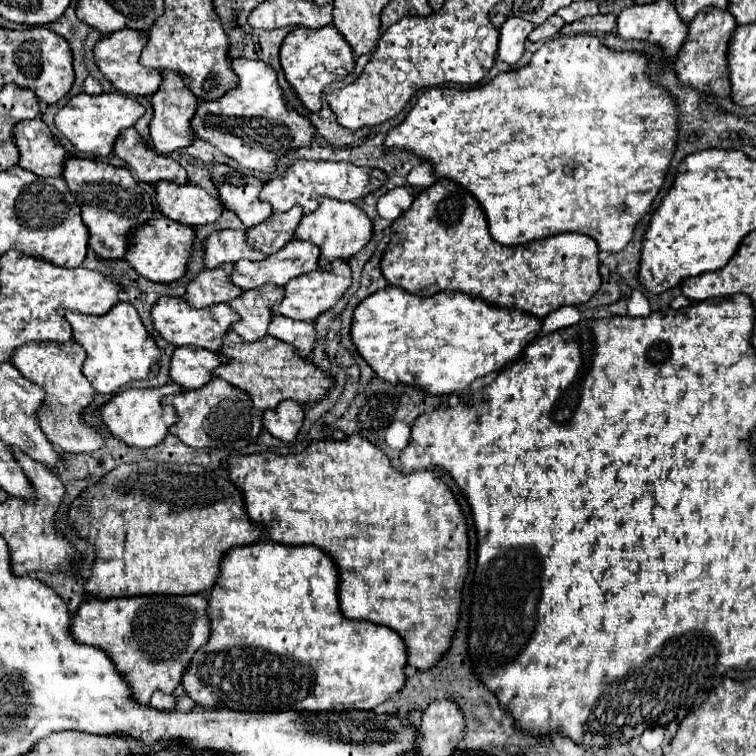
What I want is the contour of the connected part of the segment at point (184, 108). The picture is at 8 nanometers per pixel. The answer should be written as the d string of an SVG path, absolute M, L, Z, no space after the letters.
M173 70L163 72L163 84L151 96L151 104L153 104L153 120L149 124L149 132L153 146L159 154L171 154L175 150L183 150L189 144L193 144L195 134L191 130L191 118L197 110L199 98L193 96L193 92L189 92L189 86L185 84L185 80L181 80L179 74L175 74Z

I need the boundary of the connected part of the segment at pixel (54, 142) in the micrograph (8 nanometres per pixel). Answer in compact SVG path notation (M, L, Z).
M39 118L23 120L15 126L15 144L19 148L19 166L41 176L59 178L63 162L69 158L61 142L51 134L47 124Z

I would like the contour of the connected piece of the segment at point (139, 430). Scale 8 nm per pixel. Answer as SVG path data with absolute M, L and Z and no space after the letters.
M167 384L167 386L161 386L161 388L153 388L153 390L125 390L125 392L119 392L117 396L113 396L111 402L107 402L103 408L101 408L101 420L105 424L105 428L121 442L129 444L129 446L135 446L135 448L151 448L151 446L157 446L167 434L169 434L169 428L179 420L177 418L177 412L171 404L163 404L161 400L169 394L177 394L181 392L183 388L177 386L177 384Z

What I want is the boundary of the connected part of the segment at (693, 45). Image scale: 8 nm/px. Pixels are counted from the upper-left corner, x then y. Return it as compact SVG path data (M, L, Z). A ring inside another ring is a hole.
M707 8L705 12L699 12L695 16L695 20L689 24L687 40L681 46L677 60L675 60L675 72L685 86L691 86L699 92L713 92L715 96L729 94L727 46L735 28L737 28L737 22L729 10L713 12L713 8Z

